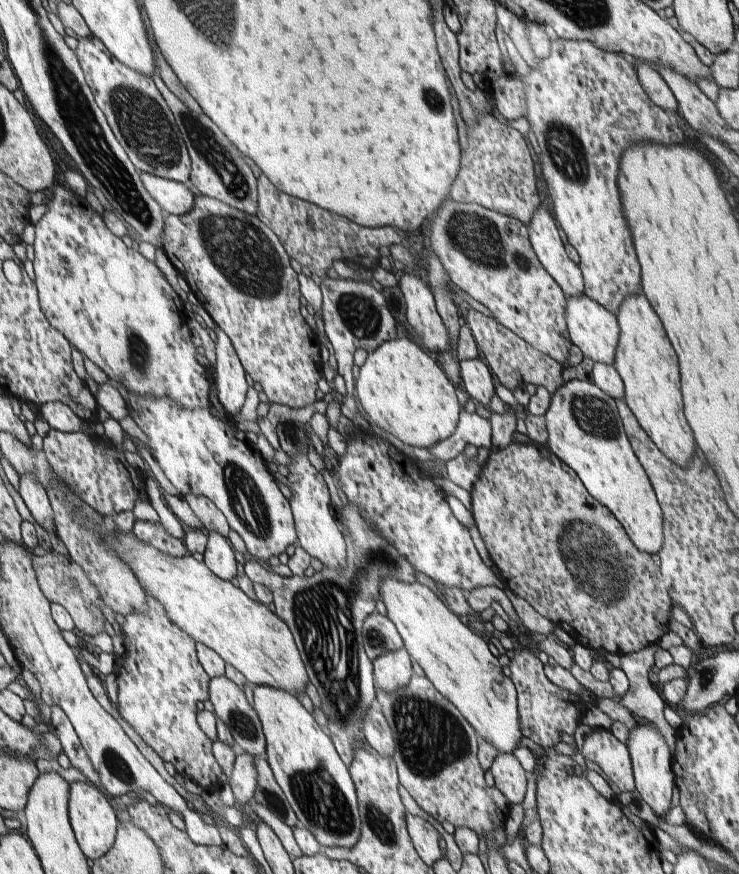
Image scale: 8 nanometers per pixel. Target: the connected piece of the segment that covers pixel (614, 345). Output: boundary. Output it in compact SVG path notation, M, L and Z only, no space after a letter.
M582 295L581 297L567 298L567 327L574 345L581 348L582 354L595 363L604 363L613 366L619 346L621 327L618 316L604 308L597 301Z

